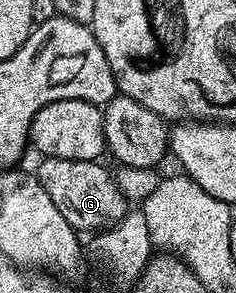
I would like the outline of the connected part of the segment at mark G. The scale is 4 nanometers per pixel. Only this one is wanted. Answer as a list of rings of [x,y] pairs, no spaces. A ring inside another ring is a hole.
[[[48,157],[39,160],[36,174],[48,191],[49,198],[64,215],[71,227],[77,231],[92,229],[103,231],[124,219],[128,212],[126,196],[118,190],[118,178],[102,166],[101,160],[81,161],[80,159],[56,159]]]

